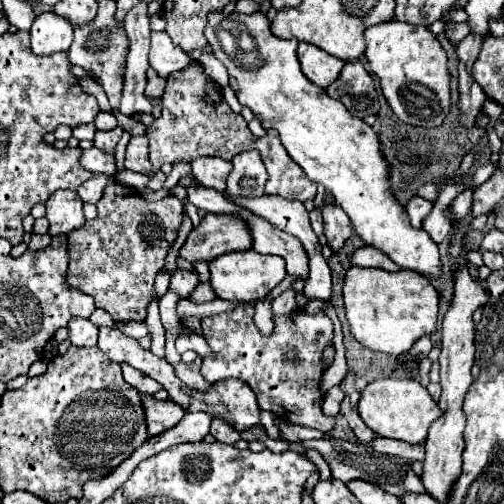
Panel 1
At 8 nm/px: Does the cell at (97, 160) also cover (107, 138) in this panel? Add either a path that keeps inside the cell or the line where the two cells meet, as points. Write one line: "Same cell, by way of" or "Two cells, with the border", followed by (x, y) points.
Two cells, with the border (93, 146), (97, 147), (98, 149), (101, 149), (102, 151), (107, 151), (111, 152), (111, 154), (115, 154)

